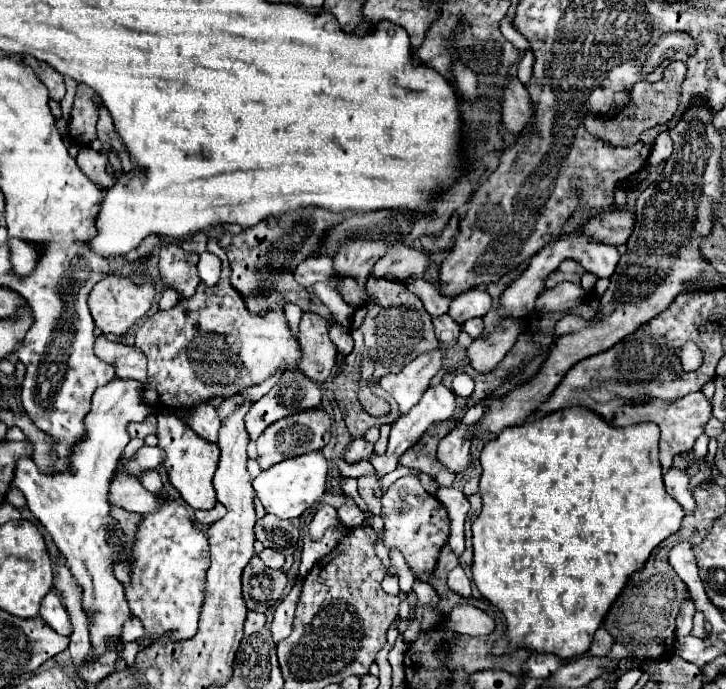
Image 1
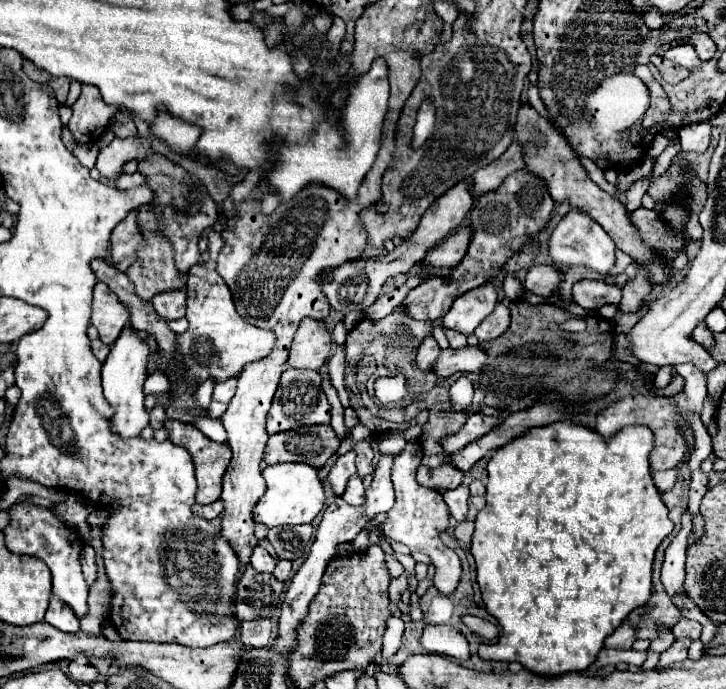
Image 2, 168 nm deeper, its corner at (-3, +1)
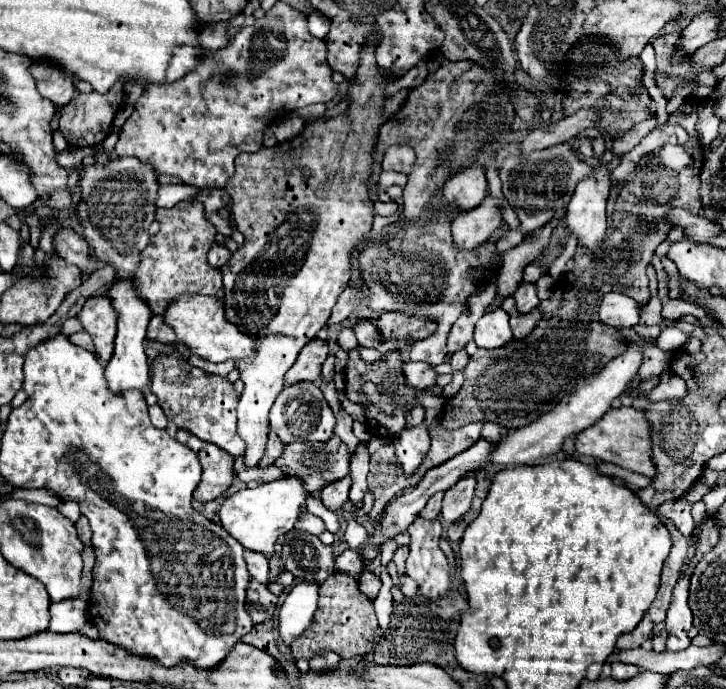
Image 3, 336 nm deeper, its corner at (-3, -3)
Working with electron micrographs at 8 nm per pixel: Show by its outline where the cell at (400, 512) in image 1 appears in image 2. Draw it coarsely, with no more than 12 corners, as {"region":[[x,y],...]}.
{"region":[[420,447],[394,461],[396,505],[382,529],[436,567],[438,591],[450,595],[458,555],[440,533],[450,513],[438,491],[416,483]]}

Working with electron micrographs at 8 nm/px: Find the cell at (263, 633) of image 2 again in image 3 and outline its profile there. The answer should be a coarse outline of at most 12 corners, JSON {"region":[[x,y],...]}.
{"region":[[272,621],[254,625],[244,643],[288,661],[280,649]]}

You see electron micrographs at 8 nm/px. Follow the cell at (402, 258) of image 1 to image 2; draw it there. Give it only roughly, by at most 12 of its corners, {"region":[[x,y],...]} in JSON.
{"region":[[470,227],[436,245],[422,267],[452,269],[466,255]]}

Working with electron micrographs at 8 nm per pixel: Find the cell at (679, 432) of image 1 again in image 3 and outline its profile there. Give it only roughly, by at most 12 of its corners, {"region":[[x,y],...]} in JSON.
{"region":[[610,409],[576,435],[576,451],[654,477],[650,423]]}

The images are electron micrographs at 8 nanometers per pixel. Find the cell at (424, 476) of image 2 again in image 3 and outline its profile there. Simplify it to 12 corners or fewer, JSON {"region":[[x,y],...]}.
{"region":[[436,493],[436,497],[426,503],[420,511],[422,519],[428,521],[440,515],[444,493]]}

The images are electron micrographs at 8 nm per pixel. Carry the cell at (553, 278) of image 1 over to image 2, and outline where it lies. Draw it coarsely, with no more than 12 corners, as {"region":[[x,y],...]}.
{"region":[[552,265],[528,271],[524,287],[536,295],[552,295],[562,271]]}

